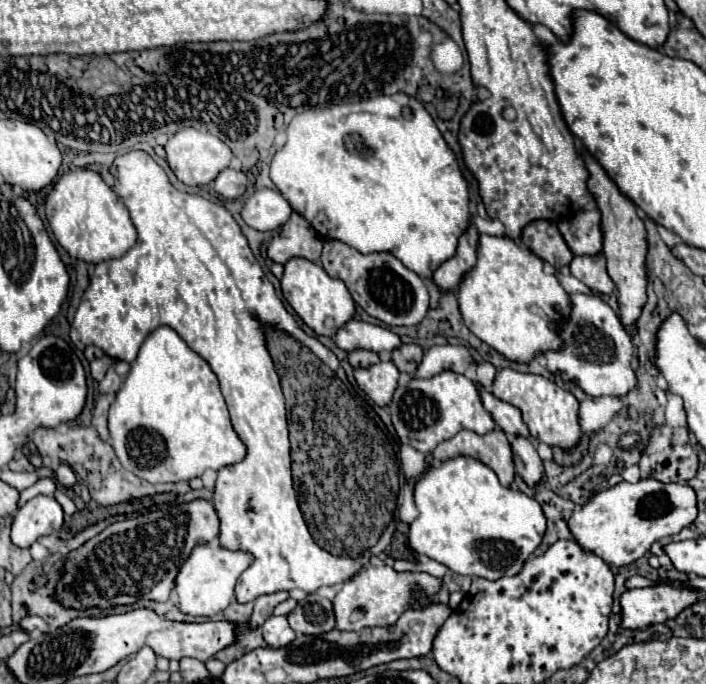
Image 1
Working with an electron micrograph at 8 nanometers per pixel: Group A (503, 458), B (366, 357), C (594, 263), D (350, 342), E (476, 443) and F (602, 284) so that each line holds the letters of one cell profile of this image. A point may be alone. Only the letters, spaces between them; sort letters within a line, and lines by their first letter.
A E
B
C F
D

